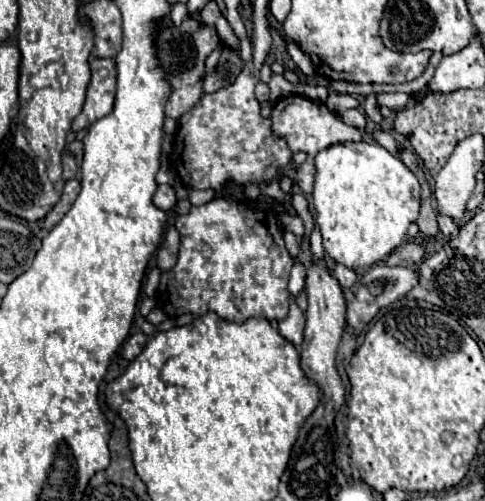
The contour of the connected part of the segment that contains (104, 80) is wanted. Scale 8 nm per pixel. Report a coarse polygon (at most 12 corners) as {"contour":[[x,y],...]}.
{"contour":[[89,57],[91,83],[73,131],[113,109],[115,61]]}

